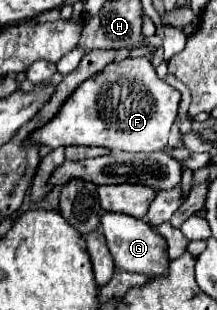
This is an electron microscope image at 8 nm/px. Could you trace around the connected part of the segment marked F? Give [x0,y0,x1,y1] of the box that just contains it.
[28,58,180,152]

